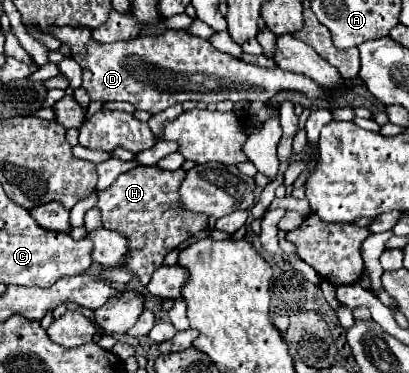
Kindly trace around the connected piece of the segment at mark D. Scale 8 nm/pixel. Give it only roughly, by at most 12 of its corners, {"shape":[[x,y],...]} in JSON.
{"shape":[[179,31],[71,45],[93,101],[161,113],[183,101],[309,99],[309,77],[257,67]]}

